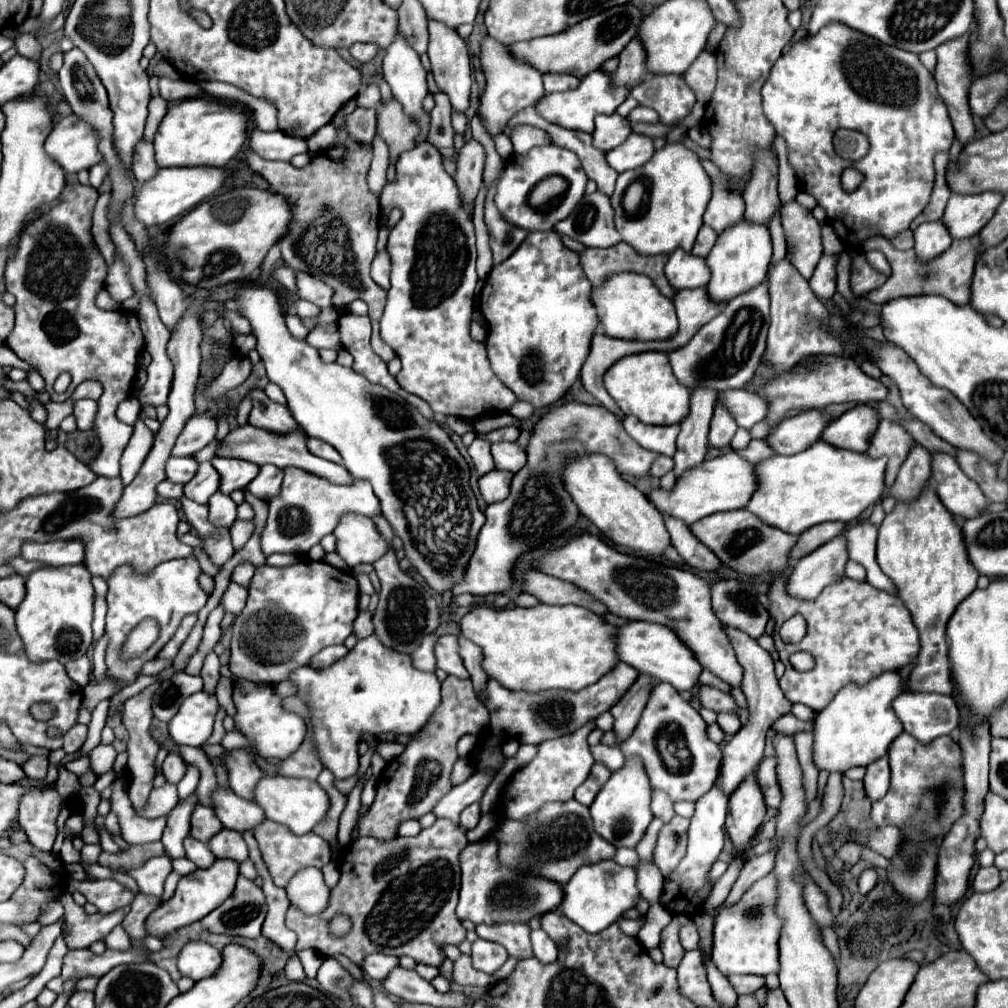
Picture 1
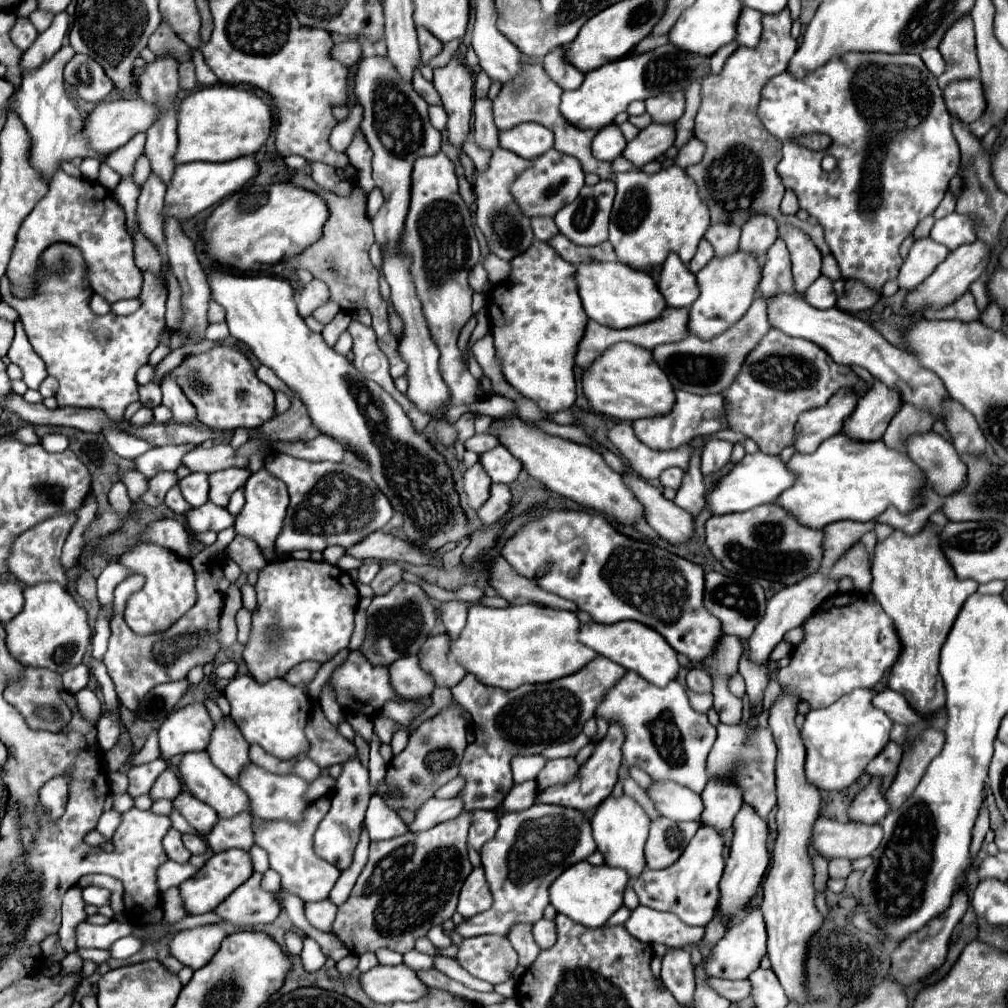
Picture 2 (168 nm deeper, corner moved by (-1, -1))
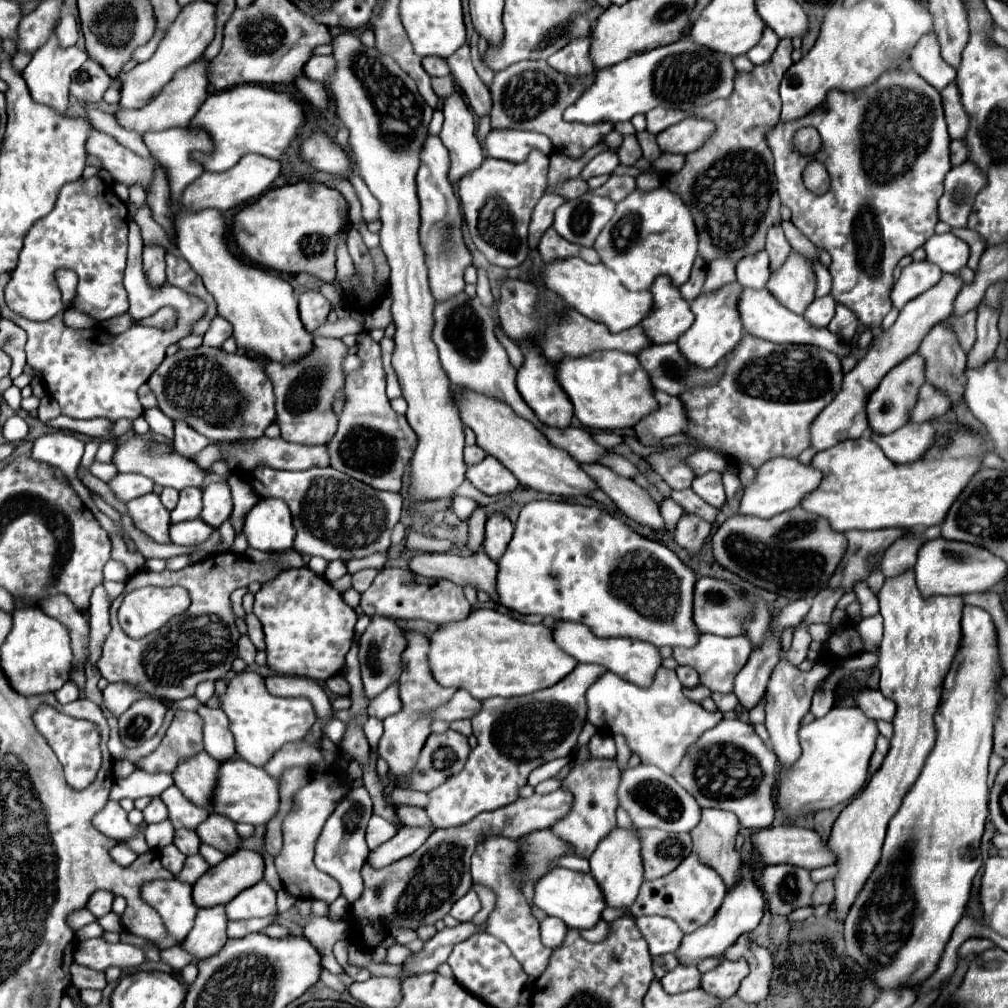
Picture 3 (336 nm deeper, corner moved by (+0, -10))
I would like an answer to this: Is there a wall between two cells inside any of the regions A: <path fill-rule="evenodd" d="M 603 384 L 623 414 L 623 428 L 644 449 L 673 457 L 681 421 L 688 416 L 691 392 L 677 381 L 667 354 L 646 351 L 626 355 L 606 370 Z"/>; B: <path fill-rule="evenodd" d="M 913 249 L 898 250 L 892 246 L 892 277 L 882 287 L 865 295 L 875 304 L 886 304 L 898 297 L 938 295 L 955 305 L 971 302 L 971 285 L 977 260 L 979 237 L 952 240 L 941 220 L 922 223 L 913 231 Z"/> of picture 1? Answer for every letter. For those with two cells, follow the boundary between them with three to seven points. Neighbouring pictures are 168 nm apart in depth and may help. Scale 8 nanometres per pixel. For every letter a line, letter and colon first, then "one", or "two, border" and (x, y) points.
A: two, border (623, 416), (631, 414), (643, 422), (655, 425), (680, 424)
B: two, border (953, 240), (945, 250), (929, 261), (919, 261), (915, 257), (913, 249)

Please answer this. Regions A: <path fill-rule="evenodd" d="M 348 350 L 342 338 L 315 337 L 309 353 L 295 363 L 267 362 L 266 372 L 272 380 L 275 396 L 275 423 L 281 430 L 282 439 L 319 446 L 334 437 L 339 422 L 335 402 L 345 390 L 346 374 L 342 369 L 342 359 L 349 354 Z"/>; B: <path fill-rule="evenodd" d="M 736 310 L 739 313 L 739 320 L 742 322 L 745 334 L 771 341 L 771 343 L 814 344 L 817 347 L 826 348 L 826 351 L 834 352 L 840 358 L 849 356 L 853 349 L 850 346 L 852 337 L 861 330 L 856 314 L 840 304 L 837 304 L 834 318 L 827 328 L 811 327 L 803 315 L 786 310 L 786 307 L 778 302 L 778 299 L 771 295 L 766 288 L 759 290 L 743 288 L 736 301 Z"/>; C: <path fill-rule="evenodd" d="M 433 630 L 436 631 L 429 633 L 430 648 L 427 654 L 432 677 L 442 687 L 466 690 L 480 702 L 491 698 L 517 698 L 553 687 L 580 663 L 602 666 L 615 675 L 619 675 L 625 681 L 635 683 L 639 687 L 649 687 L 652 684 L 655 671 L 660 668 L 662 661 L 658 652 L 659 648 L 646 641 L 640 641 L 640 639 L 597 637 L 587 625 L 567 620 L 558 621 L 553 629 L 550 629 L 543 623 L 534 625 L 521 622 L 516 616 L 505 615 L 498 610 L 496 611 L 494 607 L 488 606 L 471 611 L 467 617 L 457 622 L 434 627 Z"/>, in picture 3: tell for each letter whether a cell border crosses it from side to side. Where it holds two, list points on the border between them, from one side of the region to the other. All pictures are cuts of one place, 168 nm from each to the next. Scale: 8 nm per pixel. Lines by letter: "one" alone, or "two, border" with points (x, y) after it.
A: one
B: two, border (827, 327), (838, 336), (849, 345)
C: two, border (552, 629), (551, 637), (553, 641), (579, 663)

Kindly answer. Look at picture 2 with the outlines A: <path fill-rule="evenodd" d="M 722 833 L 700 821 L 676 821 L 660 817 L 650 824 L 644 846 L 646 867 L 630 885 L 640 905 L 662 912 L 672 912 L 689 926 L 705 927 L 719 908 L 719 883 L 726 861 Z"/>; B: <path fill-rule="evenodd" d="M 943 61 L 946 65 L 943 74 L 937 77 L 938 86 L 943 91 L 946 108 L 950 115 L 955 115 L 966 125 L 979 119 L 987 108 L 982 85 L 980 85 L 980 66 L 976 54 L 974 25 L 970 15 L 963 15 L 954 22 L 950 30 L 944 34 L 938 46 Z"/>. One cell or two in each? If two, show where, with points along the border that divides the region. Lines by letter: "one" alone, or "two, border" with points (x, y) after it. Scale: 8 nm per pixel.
A: two, border (700, 823), (678, 858), (671, 865), (661, 869), (645, 867)
B: two, border (977, 78), (959, 79), (949, 83), (942, 89)

